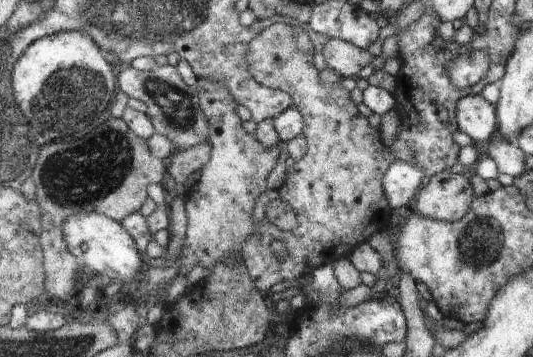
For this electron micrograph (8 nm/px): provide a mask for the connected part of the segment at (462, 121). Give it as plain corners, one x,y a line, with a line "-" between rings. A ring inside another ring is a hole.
480,93
459,98
455,114
458,129
467,133
476,146
487,143
497,127
495,108

